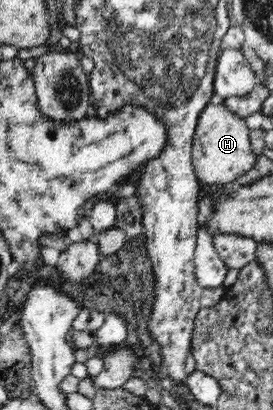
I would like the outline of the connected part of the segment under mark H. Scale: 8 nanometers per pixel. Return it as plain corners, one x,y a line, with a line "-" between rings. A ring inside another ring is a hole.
209,103
203,109
192,142
192,165
201,184
223,186
237,180
256,165
257,156
250,146
250,132
244,118
230,111
224,104

